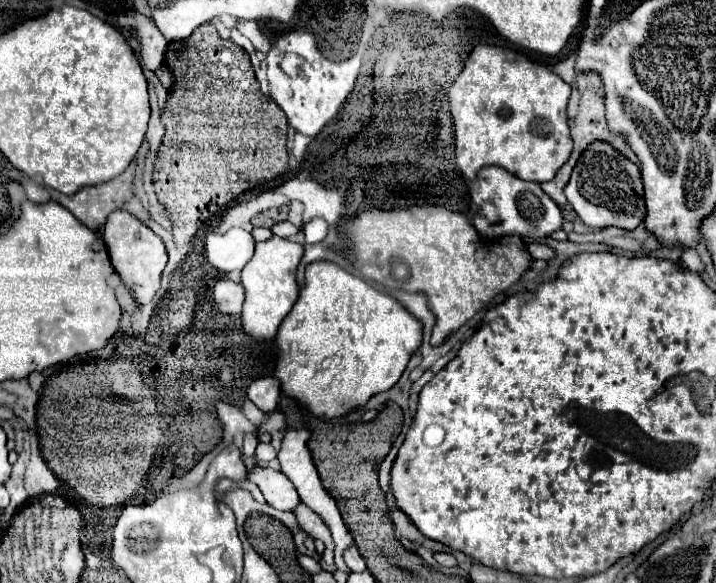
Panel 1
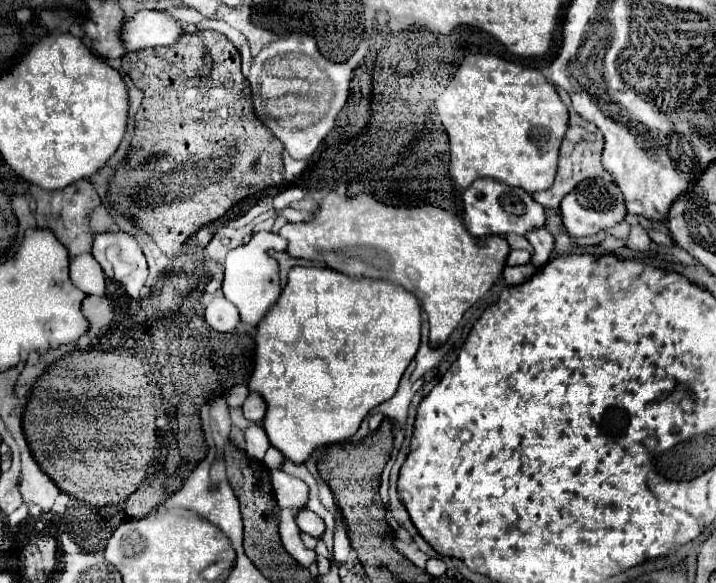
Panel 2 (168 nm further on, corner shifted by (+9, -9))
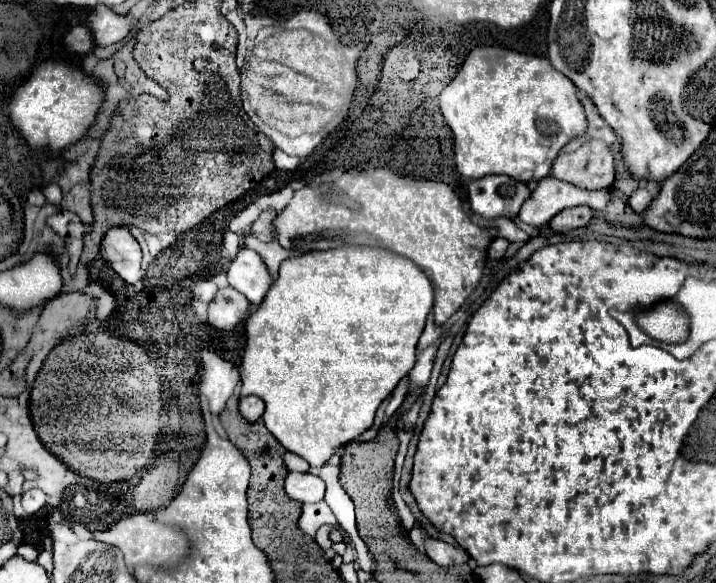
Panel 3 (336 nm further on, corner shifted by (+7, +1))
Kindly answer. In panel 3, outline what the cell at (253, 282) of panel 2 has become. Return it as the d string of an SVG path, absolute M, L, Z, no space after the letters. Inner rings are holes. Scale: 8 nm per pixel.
M240 248L228 268L228 284L242 292L250 304L260 304L272 286L272 276L258 252Z

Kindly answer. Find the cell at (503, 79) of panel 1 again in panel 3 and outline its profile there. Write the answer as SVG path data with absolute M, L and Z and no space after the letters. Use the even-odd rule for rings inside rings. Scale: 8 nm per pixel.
M476 46L464 60L464 64L460 66L456 78L442 90L440 94L440 110L448 122L448 126L452 128L452 134L454 134L454 158L456 158L456 168L462 176L466 178L482 178L482 176L488 176L488 174L506 174L506 176L512 176L520 182L538 182L542 178L546 178L550 174L550 168L552 168L552 162L554 158L558 156L560 148L564 144L570 142L570 138L574 136L580 136L584 134L586 130L586 116L584 116L584 110L576 98L576 86L558 70L552 68L550 60L548 58L538 58L538 56L530 56L530 54L520 54L516 50L508 50L508 48L500 48L500 46Z

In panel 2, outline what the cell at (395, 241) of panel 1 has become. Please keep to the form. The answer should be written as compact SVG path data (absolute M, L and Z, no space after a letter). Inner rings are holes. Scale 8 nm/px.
M360 192L360 194L354 196L354 198L342 198L342 196L336 196L336 194L330 194L330 196L326 196L326 198L322 200L322 204L320 204L320 208L318 208L318 212L314 214L312 220L308 220L308 222L298 222L298 224L284 224L278 234L288 240L286 254L290 254L292 258L304 258L304 260L320 262L320 264L326 264L326 266L330 266L330 268L334 268L334 270L352 274L352 276L372 276L372 278L378 278L378 276L380 276L380 278L384 278L384 280L398 282L400 286L404 286L406 290L410 290L414 296L420 298L422 308L424 308L424 312L428 314L430 332L432 332L432 338L430 338L430 346L432 346L432 348L442 346L442 344L446 342L446 338L450 336L450 332L452 332L452 330L458 326L458 322L462 320L464 312L466 312L472 304L476 304L476 302L492 288L492 284L494 284L494 282L498 280L498 276L502 274L502 270L504 270L504 260L506 260L506 256L508 256L508 252L510 252L510 246L508 246L508 242L506 242L502 236L486 236L484 240L482 240L482 238L474 238L474 236L470 236L470 232L466 230L464 222L462 222L456 214L452 214L452 212L448 212L448 210L444 210L444 208L438 208L438 206L432 206L432 204L426 204L426 206L388 206L388 204L382 204L382 202L378 202L374 196L364 194L364 192Z

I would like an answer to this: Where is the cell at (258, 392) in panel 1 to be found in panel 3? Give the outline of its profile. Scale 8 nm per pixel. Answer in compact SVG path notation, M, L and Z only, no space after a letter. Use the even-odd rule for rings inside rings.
M244 396L240 400L240 412L248 422L256 422L264 414L264 402L258 396Z

